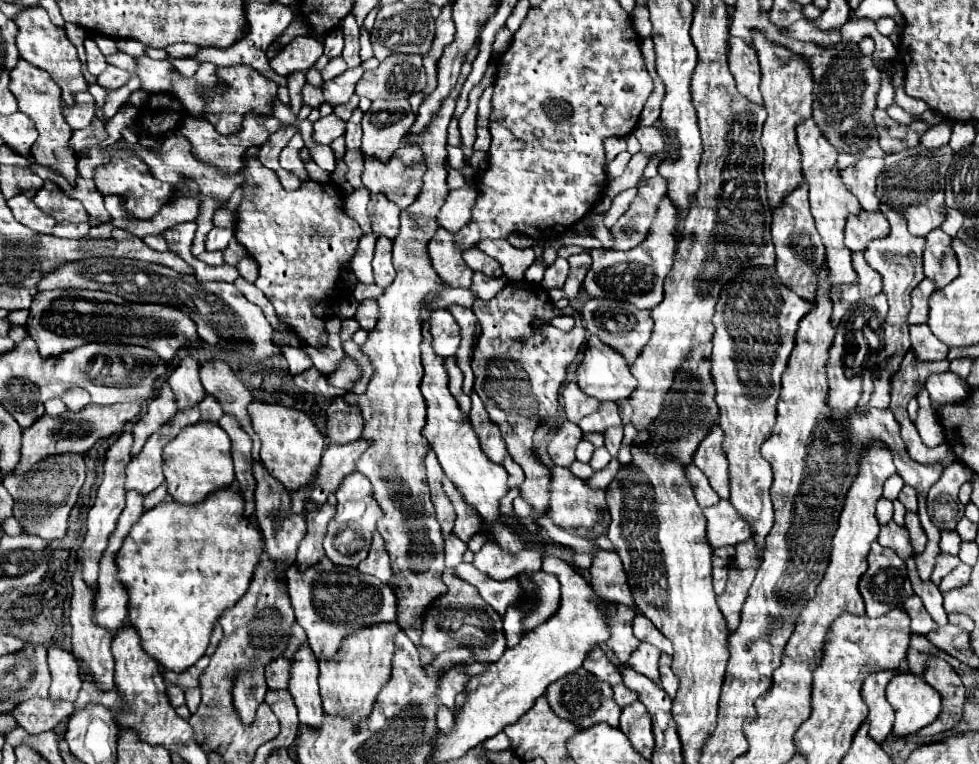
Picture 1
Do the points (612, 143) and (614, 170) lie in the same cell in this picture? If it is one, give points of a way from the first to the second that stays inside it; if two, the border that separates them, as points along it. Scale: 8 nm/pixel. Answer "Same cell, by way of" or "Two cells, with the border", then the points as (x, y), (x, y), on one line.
Two cells, with the border (607, 164), (609, 162), (612, 162), (615, 159), (615, 156), (618, 156), (621, 152), (627, 151)

